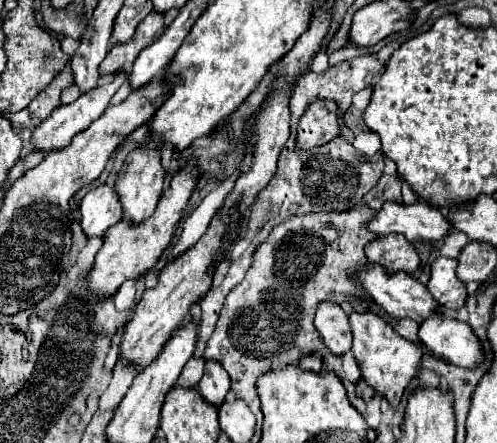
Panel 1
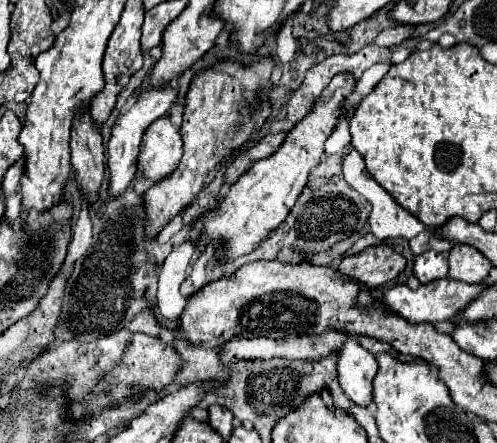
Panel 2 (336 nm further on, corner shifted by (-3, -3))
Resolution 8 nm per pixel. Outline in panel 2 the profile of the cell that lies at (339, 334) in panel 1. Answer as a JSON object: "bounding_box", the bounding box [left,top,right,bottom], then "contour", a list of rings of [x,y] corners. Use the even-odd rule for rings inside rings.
{"bounding_box":[337,340,377,406],"contour":[[[347,340],[339,352],[337,362],[339,384],[357,406],[369,406],[373,402],[373,378],[377,374],[377,360],[355,340]]]}

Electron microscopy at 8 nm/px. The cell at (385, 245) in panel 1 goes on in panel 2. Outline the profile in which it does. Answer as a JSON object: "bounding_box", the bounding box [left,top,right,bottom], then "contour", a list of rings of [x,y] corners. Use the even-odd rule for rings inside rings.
{"bounding_box":[337,244,405,288],"contour":[[[387,244],[365,248],[355,256],[345,256],[337,266],[341,274],[369,288],[377,288],[391,282],[403,272],[403,268],[405,268],[405,258]]]}

